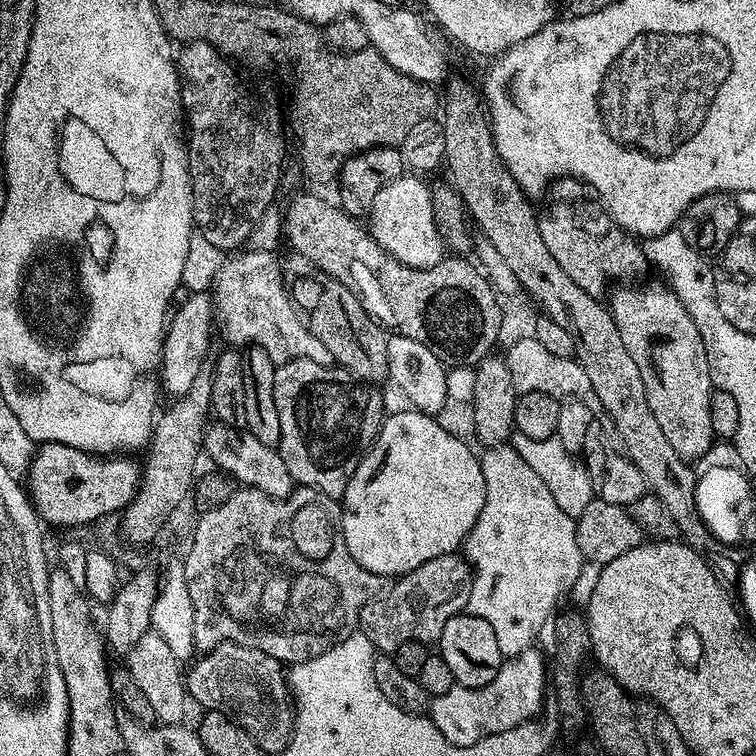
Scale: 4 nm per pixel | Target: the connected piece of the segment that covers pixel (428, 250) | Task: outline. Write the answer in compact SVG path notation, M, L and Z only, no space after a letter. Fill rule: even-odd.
M405 174L378 190L370 213L370 231L378 246L385 248L398 262L411 268L429 268L445 259L446 249L434 222L432 189L419 179L419 175Z

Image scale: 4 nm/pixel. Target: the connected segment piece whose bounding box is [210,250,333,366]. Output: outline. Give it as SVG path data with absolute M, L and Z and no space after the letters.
M244 251L236 254L241 254L241 256L233 255L231 258L225 259L222 270L216 276L215 283L210 289L214 320L218 325L218 332L224 335L224 340L228 343L225 345L240 346L236 344L244 344L243 346L261 348L266 350L266 354L270 354L270 358L278 366L285 364L287 360L309 360L310 362L331 365L333 358L330 352L314 336L307 323L302 319L296 305L293 304L289 289L286 287L286 277L282 271L281 261L276 261L272 252Z

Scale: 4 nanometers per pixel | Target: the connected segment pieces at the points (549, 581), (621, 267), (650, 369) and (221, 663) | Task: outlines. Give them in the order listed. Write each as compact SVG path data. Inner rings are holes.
M511 443L484 448L479 462L486 482L486 498L482 514L478 514L478 522L466 541L466 559L474 569L467 611L478 618L486 618L486 622L494 626L501 657L511 658L537 643L536 635L543 630L548 619L548 623L553 619L560 595L564 596L578 584L586 561L578 546L575 519L554 502L550 490L546 490L546 482L526 466L522 454L518 454Z
M556 202L539 215L539 233L549 247L550 254L557 259L558 266L574 282L578 282L578 286L582 286L586 294L600 298L608 284L608 272L612 276L636 276L643 270L646 266L644 250L631 235L623 236L620 232L591 236L586 229L580 228L579 216L578 207L568 202Z
M671 287L664 288L620 288L612 296L610 311L618 326L618 335L622 338L622 346L630 350L630 358L634 358L638 366L638 374L642 374L642 386L646 390L646 402L650 402L650 414L658 426L662 426L662 434L666 434L670 446L683 460L696 462L712 448L714 437L710 422L710 398L712 385L710 366L707 364L706 347L698 326L694 326L694 318L682 306L682 302L672 293Z
M220 644L217 648L212 649L211 652L205 652L201 655L191 665L192 669L187 669L186 672L186 692L189 697L192 696L197 700L198 703L201 704L201 709L211 710L213 712L221 712L222 714L226 714L230 719L233 720L234 723L240 725L242 730L246 730L246 734L250 734L250 738L254 738L254 742L258 742L258 746L262 746L262 750L266 754L272 754L272 752L276 752L276 754L283 753L284 749L288 745L289 736L292 733L293 727L293 715L294 715L294 701L290 695L290 685L286 679L285 669L282 667L281 661L276 660L273 656L267 656L266 654L262 654L262 650L254 650L253 648L247 648L246 646L242 646L241 644Z

